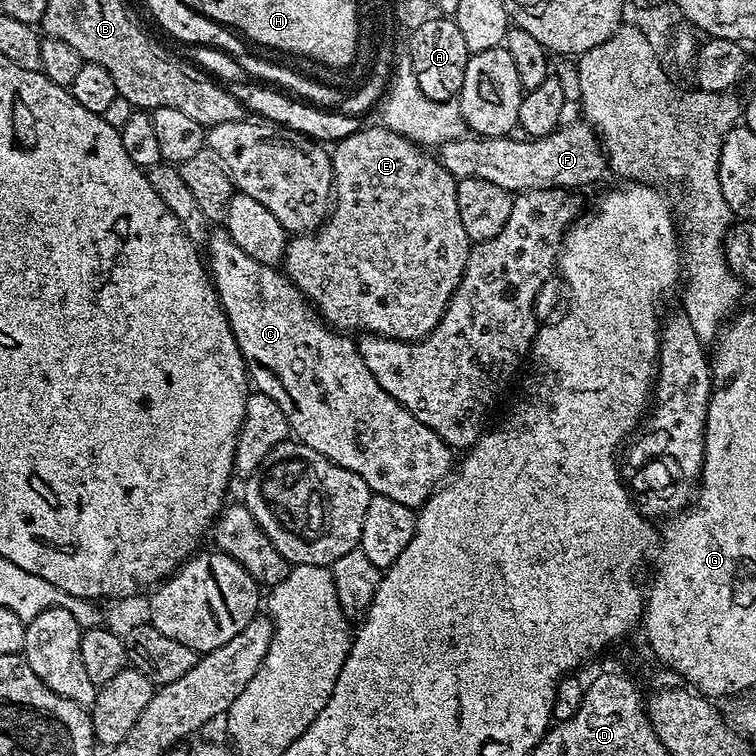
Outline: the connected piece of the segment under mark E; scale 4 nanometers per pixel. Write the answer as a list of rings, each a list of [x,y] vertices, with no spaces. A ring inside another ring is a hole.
[[[367,126],[361,127],[359,131],[352,132],[348,135],[341,135],[340,139],[335,141],[334,147],[331,149],[330,155],[332,158],[332,190],[334,193],[334,199],[330,205],[330,211],[328,213],[327,220],[311,234],[296,234],[289,239],[288,249],[284,251],[284,258],[282,261],[282,271],[292,284],[302,293],[314,305],[317,313],[322,317],[325,324],[331,326],[336,330],[352,330],[348,328],[364,328],[365,333],[374,336],[388,336],[392,340],[421,340],[423,336],[429,336],[434,330],[434,326],[438,326],[438,322],[442,318],[442,314],[446,310],[446,306],[450,302],[450,298],[454,294],[454,290],[458,286],[458,282],[462,278],[462,274],[466,270],[466,258],[468,257],[468,249],[470,247],[470,241],[466,234],[465,228],[462,227],[462,218],[458,215],[458,194],[456,193],[457,179],[455,176],[451,176],[448,171],[440,165],[439,159],[427,156],[425,149],[419,144],[415,144],[413,140],[406,139],[402,134],[392,132],[389,128],[383,126],[377,126],[377,128],[367,128]]]

